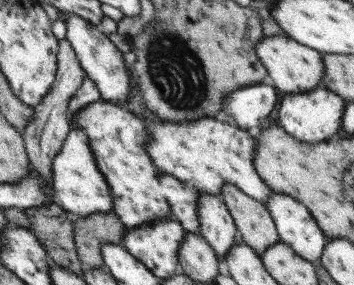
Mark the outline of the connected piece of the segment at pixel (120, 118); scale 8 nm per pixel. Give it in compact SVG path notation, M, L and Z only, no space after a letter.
M111 101L92 102L76 111L71 117L69 129L82 130L88 136L88 144L110 194L112 211L126 228L136 225L172 219L170 205L162 189L158 187L160 171L152 164L146 152L146 120L143 115L115 106Z

